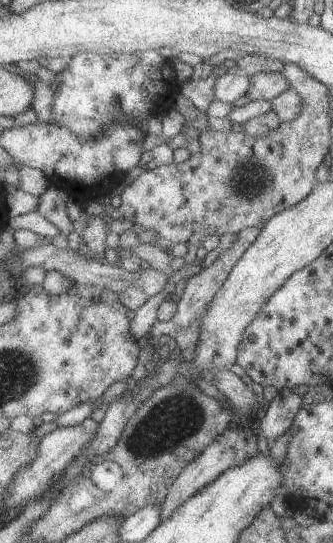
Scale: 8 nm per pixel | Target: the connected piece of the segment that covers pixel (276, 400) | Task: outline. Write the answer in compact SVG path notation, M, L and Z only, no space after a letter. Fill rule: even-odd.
M292 388L278 390L272 401L267 402L265 417L259 421L257 432L264 433L271 443L292 427L297 412L304 407L303 396Z

